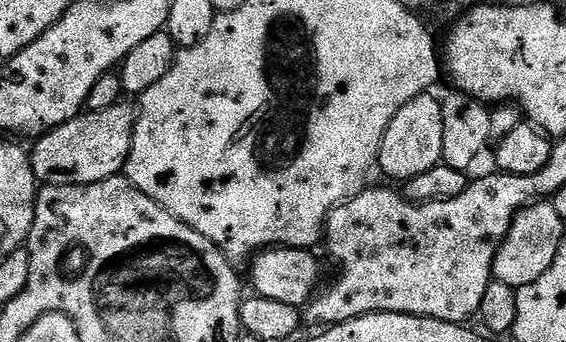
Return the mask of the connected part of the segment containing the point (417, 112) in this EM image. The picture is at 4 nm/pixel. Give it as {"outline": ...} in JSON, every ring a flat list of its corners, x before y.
{"outline":[[419,94,410,104,398,108,394,120,390,120,390,128,386,128,386,136,382,136,378,170,388,178,397,178,397,183,409,182,414,176,422,176,422,172,441,165,442,102,434,95]]}

